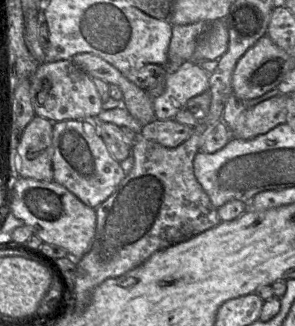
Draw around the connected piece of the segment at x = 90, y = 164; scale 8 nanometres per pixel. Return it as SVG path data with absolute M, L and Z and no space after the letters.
M97 117L53 122L52 145L53 181L67 188L89 207L96 209L125 178L121 164L112 157L100 135Z

